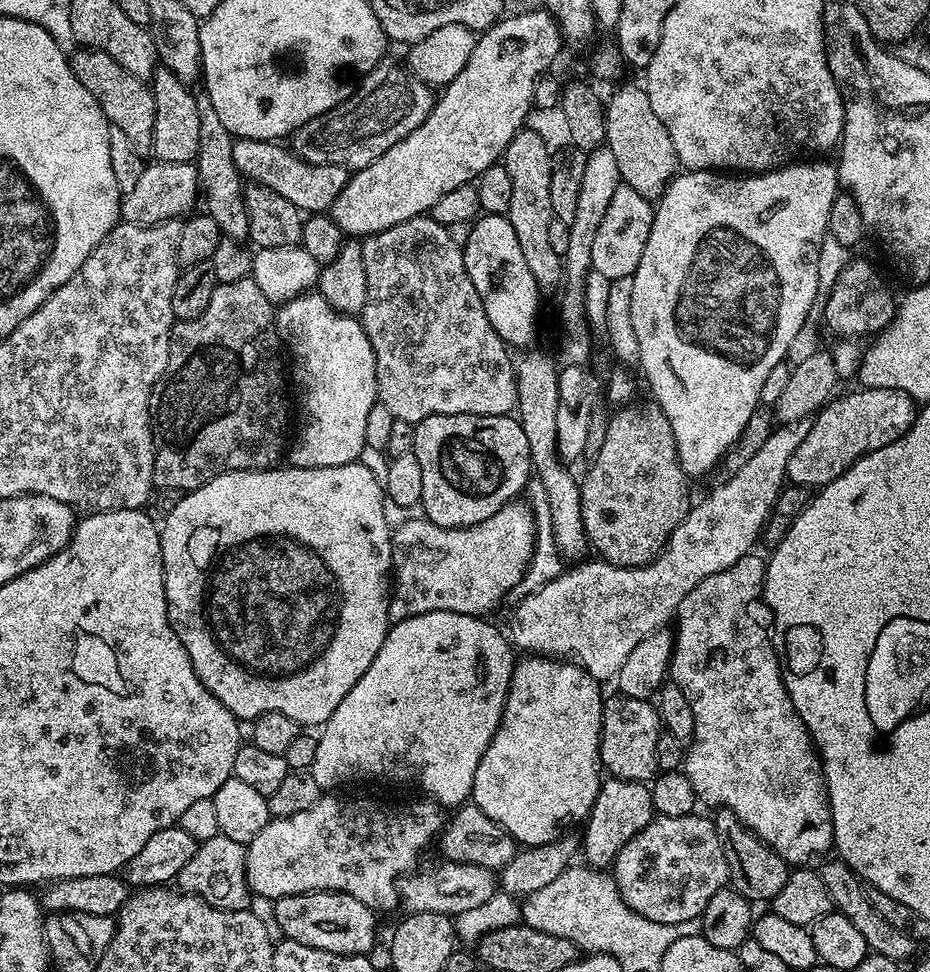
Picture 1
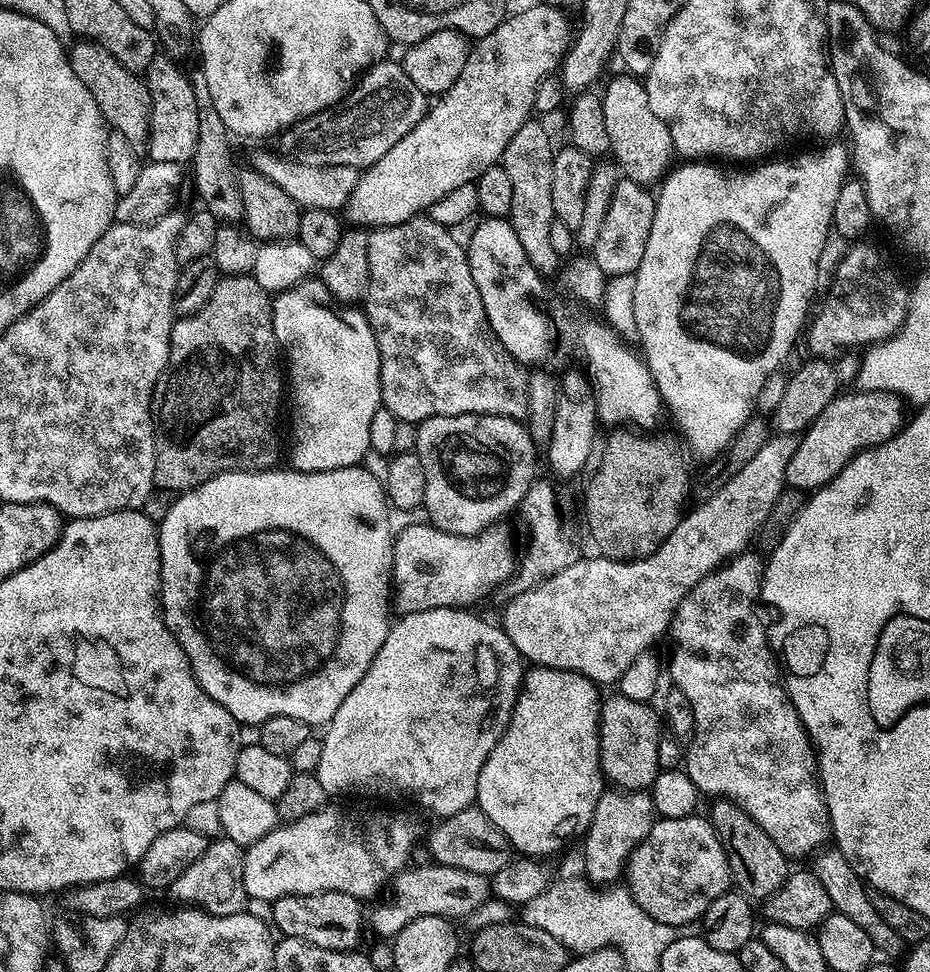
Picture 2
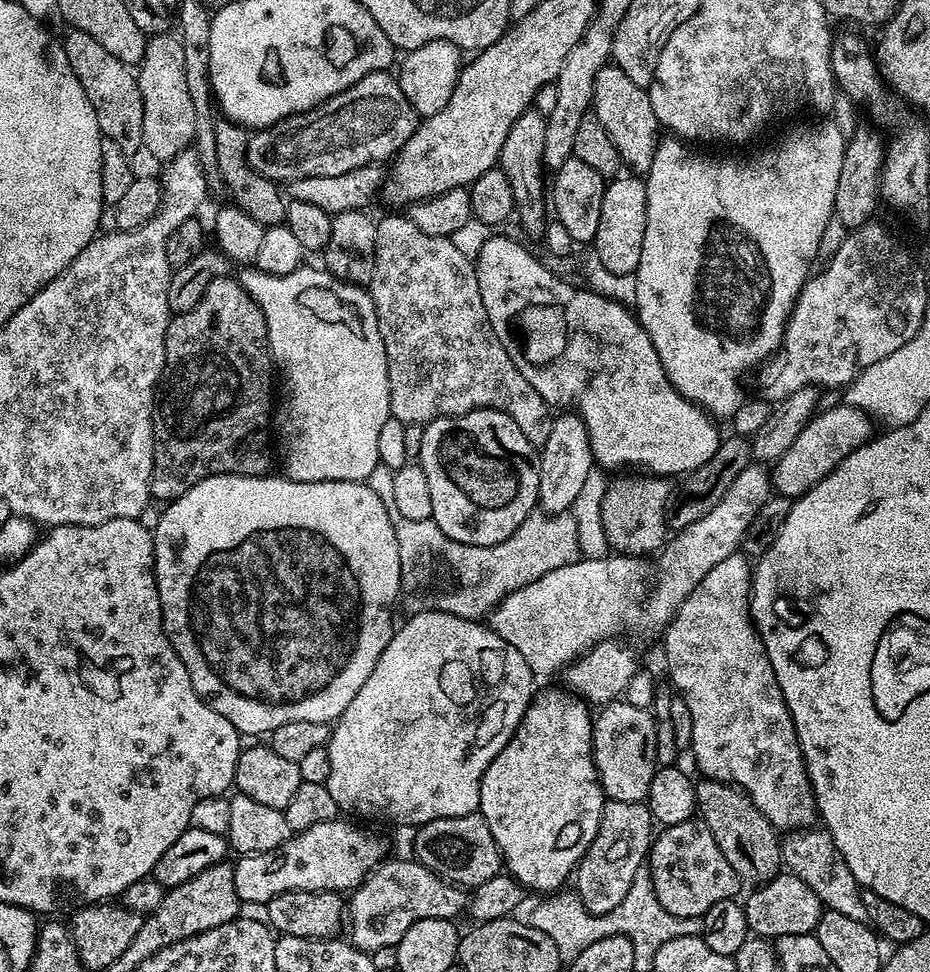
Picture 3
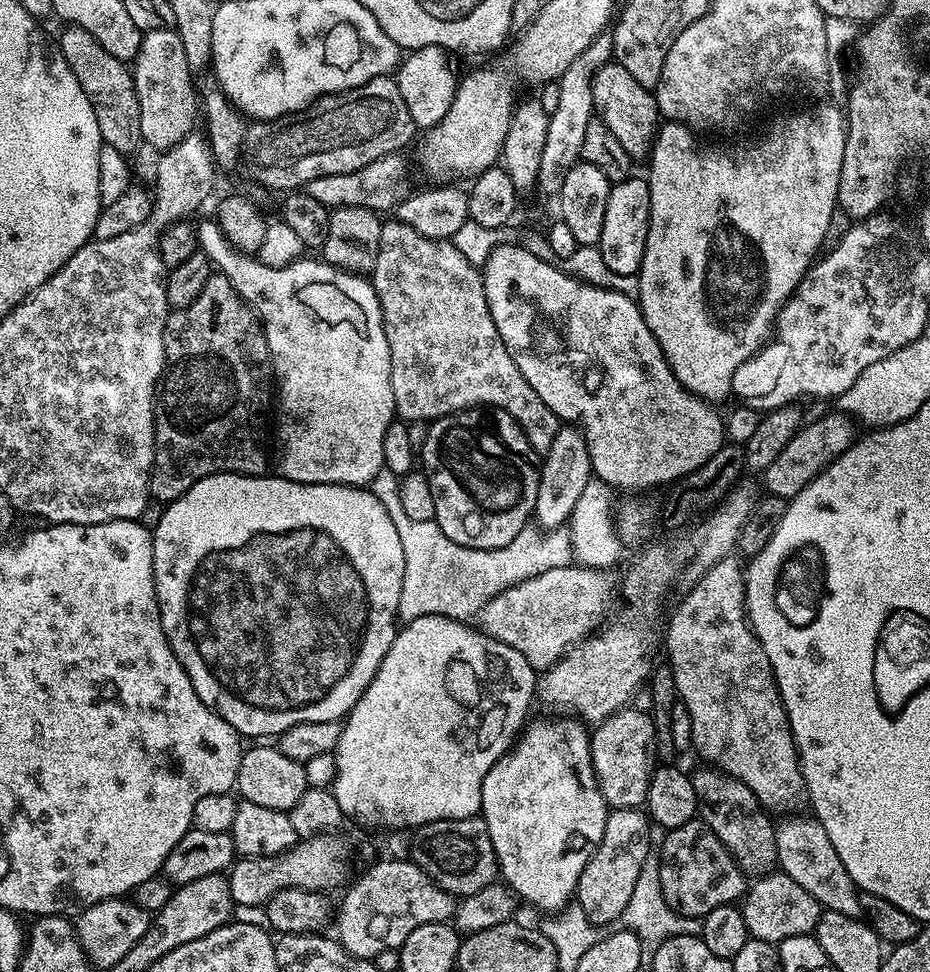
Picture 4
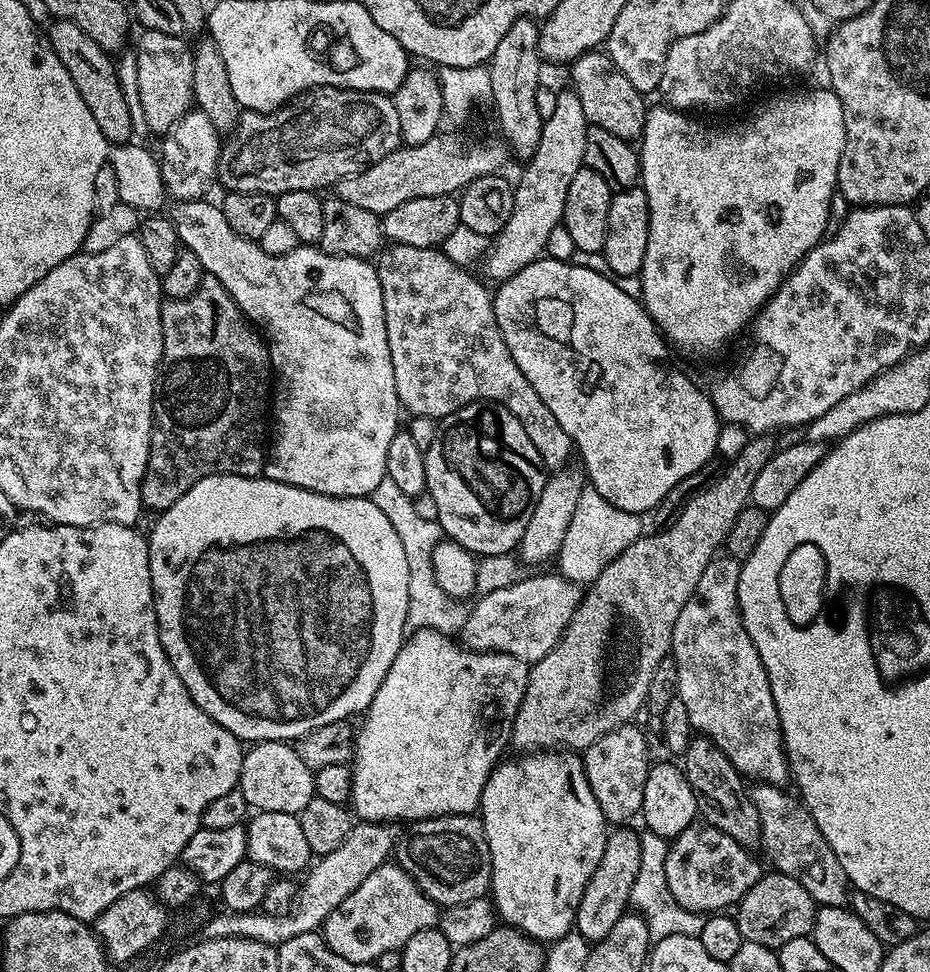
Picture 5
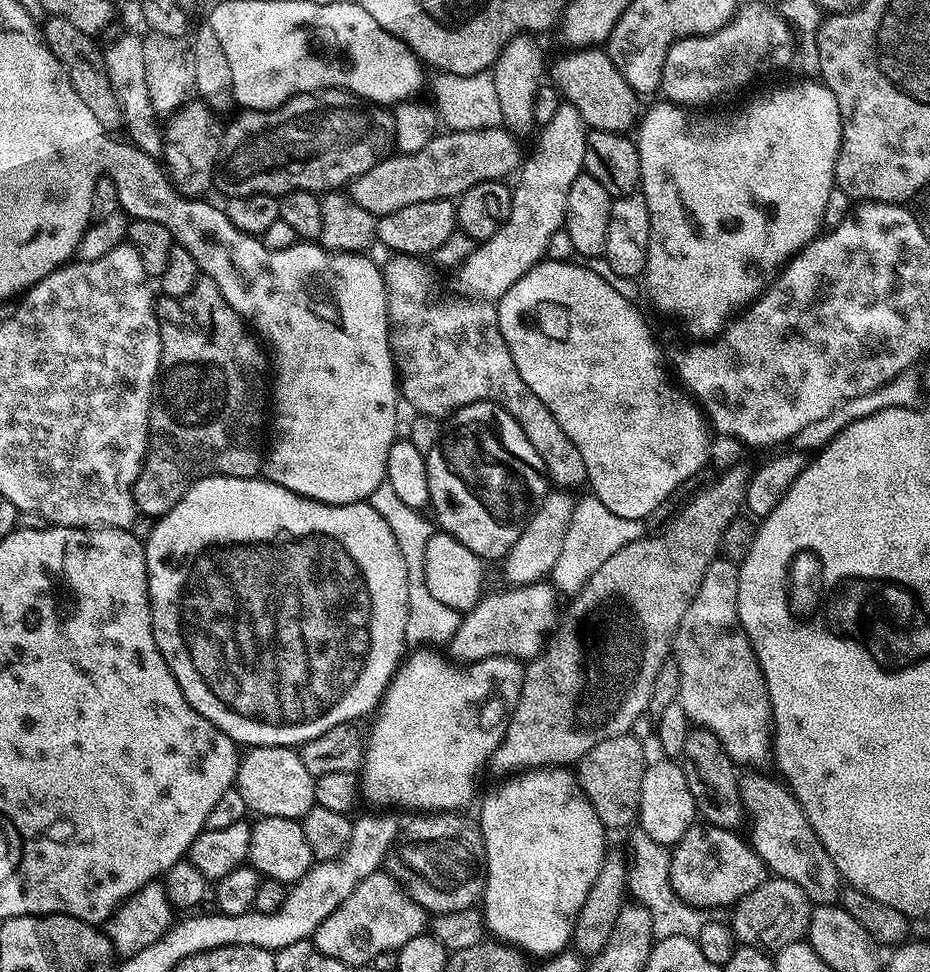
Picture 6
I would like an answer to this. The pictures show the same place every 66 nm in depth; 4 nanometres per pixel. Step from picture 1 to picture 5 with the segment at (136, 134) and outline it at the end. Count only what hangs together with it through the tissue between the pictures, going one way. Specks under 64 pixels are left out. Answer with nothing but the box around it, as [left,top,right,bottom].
[46,20,134,146]

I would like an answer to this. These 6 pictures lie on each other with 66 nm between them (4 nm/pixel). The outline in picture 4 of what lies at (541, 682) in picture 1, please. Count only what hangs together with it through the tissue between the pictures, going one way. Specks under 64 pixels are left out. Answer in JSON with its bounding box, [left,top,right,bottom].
[480,723,610,914]

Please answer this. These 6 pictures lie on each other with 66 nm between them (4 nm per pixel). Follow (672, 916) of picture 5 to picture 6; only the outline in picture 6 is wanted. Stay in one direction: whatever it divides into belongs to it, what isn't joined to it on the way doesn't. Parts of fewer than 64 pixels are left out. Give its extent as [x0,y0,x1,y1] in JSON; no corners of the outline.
[630,826,706,940]

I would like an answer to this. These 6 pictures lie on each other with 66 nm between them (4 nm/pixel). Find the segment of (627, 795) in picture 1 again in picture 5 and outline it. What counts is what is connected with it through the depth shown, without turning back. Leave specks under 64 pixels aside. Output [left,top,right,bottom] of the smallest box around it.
[574,826,640,942]

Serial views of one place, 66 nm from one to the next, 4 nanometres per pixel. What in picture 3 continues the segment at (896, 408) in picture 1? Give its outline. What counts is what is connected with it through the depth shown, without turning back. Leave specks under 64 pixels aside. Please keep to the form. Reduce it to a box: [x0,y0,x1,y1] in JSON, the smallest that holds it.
[771,404,873,498]

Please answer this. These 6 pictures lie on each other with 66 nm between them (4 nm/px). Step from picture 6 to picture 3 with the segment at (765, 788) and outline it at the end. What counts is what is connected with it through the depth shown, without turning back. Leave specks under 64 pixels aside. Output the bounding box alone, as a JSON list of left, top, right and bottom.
[780,826,868,920]

